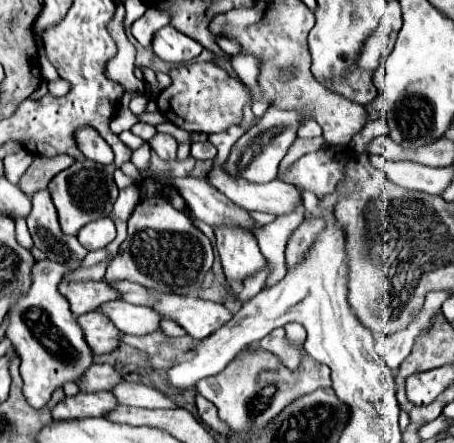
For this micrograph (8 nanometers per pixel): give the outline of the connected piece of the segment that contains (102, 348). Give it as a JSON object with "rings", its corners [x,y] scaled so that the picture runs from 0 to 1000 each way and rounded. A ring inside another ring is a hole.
{"rings":[[[218,702],[187,707],[170,716],[170,729],[183,743],[187,770],[200,783],[205,801],[244,797],[262,774],[262,743]]]}

